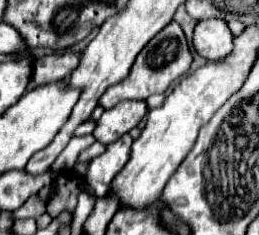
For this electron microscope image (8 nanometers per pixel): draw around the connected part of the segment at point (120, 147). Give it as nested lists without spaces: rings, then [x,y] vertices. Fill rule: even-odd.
[[[124,134],[116,142],[108,144],[104,154],[100,154],[98,158],[94,158],[90,162],[86,182],[94,188],[96,196],[102,198],[108,192],[108,186],[110,186],[114,174],[118,174],[118,170],[122,170],[122,166],[128,162],[130,144],[132,144],[130,134]]]

